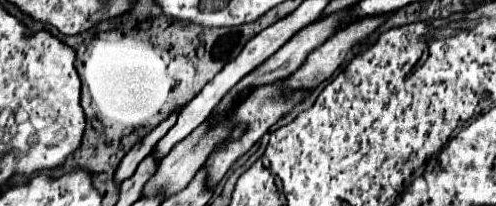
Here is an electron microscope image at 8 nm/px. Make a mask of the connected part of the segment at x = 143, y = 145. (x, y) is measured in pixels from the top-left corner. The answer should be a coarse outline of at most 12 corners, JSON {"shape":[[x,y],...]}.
{"shape":[[175,113],[121,159],[117,185],[135,173],[157,141],[175,125]]}

